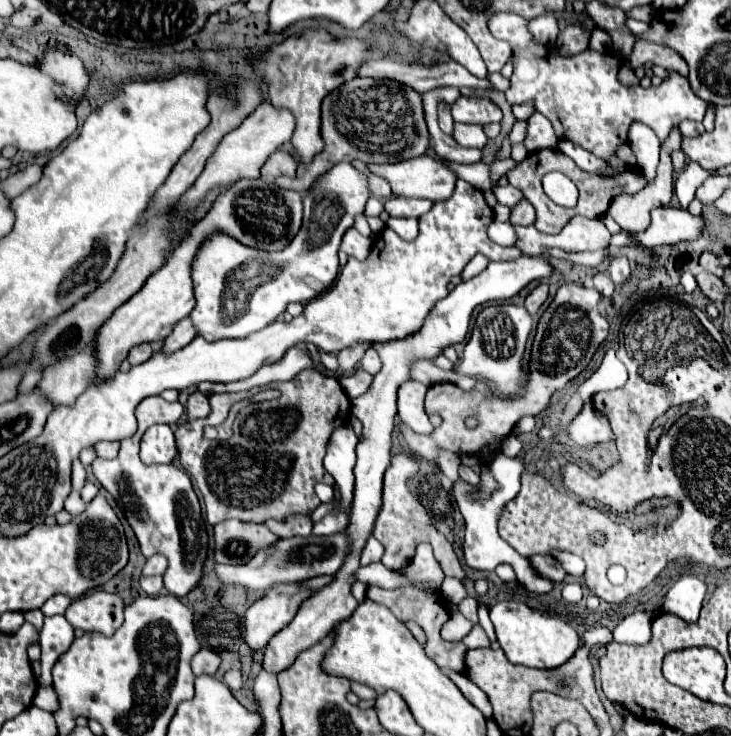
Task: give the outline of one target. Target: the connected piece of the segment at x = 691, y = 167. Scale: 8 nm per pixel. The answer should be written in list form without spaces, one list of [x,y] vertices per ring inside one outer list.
[[[687,161],[687,165],[683,167],[683,171],[679,173],[679,177],[675,181],[675,195],[679,199],[681,209],[687,209],[687,205],[693,201],[693,195],[695,195],[699,183],[703,183],[709,175],[715,175],[715,173],[705,171],[695,161]]]

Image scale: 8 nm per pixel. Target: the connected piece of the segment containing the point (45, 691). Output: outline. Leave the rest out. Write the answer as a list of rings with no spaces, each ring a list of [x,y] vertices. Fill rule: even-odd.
[[[41,687],[33,699],[33,705],[49,711],[49,713],[55,713],[57,707],[59,707],[59,697],[55,695],[55,687]]]

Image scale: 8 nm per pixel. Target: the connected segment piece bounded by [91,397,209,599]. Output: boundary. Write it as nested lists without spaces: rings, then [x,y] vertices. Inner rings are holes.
[[[161,397],[143,399],[137,409],[137,433],[121,441],[121,449],[117,459],[113,461],[93,461],[91,469],[97,481],[113,495],[117,505],[121,507],[125,519],[129,521],[135,537],[139,541],[143,557],[151,557],[161,553],[169,559],[169,567],[163,575],[165,589],[177,599],[185,597],[191,589],[195,589],[203,577],[203,565],[207,559],[209,535],[205,531],[199,499],[193,491],[189,475],[175,465],[145,465],[139,459],[139,441],[147,427],[155,423],[177,423],[183,415],[181,403],[167,403]],[[189,531],[189,535],[185,535]]]

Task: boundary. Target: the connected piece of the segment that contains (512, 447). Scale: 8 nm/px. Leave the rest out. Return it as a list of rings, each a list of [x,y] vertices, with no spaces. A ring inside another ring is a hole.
[[[509,435],[509,437],[505,439],[505,443],[503,443],[503,453],[515,457],[515,455],[519,455],[519,451],[523,451],[523,443],[519,441],[517,435]]]

